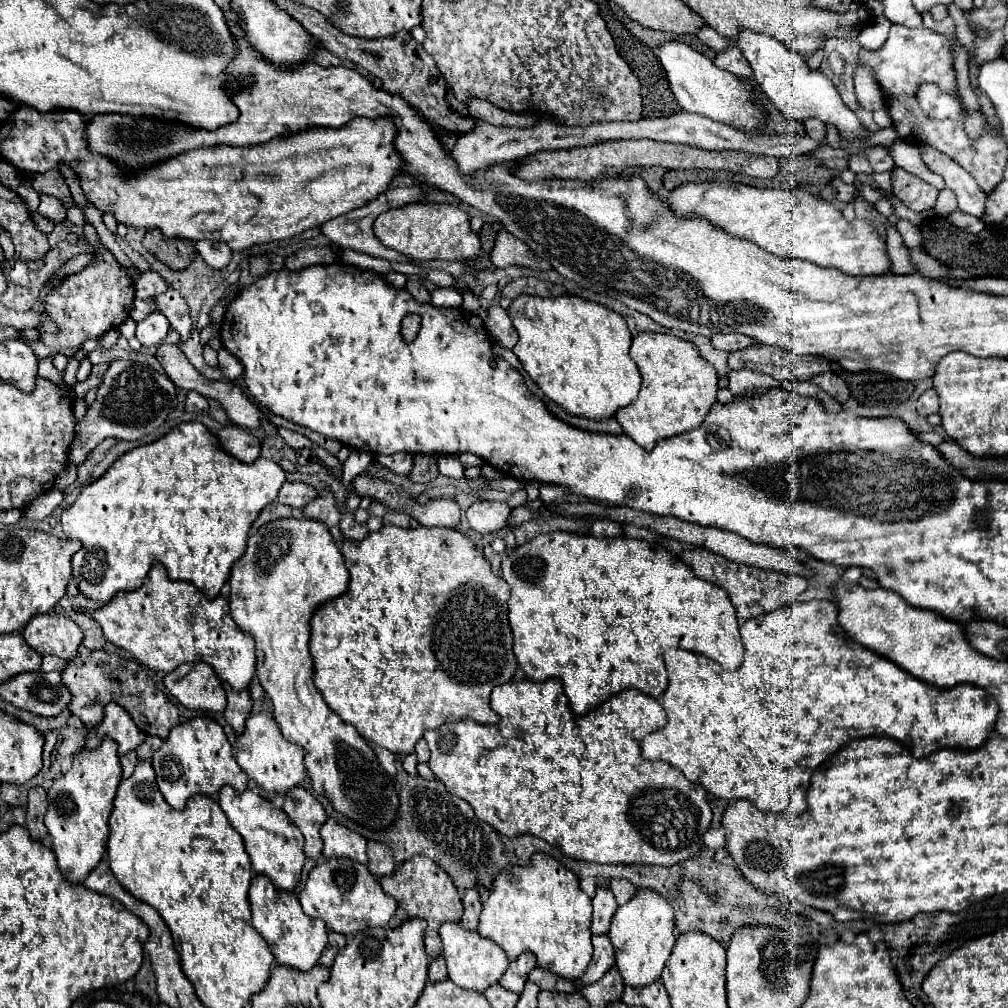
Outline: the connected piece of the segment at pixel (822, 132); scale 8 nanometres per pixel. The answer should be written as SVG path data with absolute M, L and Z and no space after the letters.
M816 118L814 120L806 120L804 122L804 130L816 142L824 142L824 138L826 138L826 126L820 120L816 120Z

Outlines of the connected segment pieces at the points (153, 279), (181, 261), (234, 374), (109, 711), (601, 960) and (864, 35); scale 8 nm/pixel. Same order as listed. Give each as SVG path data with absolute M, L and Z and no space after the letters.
M147 271L143 274L135 283L135 297L147 299L160 295L168 290L167 284L158 273Z
M156 230L146 232L142 244L150 254L154 254L160 262L164 262L172 270L184 270L186 266L192 264L194 256L196 256L194 242L168 240L168 238L160 236L160 232L156 232Z
M222 348L220 352L218 352L218 362L220 362L220 372L224 374L224 378L228 378L228 380L236 380L238 376L242 376L242 366L240 366L240 362L236 360L236 356L232 356L226 348Z
M108 704L108 708L104 712L106 712L106 716L100 726L106 732L106 736L110 736L118 744L120 756L136 750L138 744L144 742L144 738L146 738L144 732L134 724L134 720L128 716L128 712L124 708L120 708L120 704Z
M606 934L592 936L592 946L594 946L592 960L590 960L586 972L576 980L578 990L584 988L584 984L594 984L614 966L614 948L612 948L610 938Z
M876 16L858 36L858 44L866 50L878 50L884 46L886 42L886 36L888 36L888 30L890 30L892 22L884 16Z

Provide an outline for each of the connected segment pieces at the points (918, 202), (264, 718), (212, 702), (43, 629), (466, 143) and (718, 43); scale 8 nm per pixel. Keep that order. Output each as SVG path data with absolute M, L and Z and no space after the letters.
M898 166L892 168L890 174L892 174L892 194L914 212L922 212L936 204L938 190L932 184L916 178L914 174Z
M260 712L252 714L246 720L246 728L236 742L236 762L260 788L264 788L266 792L284 794L290 788L300 786L306 778L306 768L302 760L304 760L304 748L300 744L288 742L270 714Z
M186 662L178 666L164 676L164 686L186 708L212 712L224 712L226 708L226 692L212 666L204 662Z
M48 612L30 618L22 630L22 638L42 656L52 654L62 660L72 660L84 634L70 618Z
M480 120L476 130L462 134L454 146L458 168L462 172L474 172L492 166L492 162L506 162L528 156L530 146L514 144L506 136L506 128L508 126L492 126Z
M704 26L704 28L698 32L698 38L700 38L700 42L704 42L706 46L710 46L710 48L716 50L716 52L726 50L726 48L730 46L730 42L724 40L724 38L720 38L720 34L718 34L714 28L710 28L710 26Z

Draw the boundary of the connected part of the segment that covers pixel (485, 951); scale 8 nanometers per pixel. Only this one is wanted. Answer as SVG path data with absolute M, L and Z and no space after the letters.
M458 922L442 924L440 938L444 944L442 956L448 966L448 978L464 990L484 992L488 986L496 984L502 978L502 974L506 972L506 968L510 964L508 958L504 956L504 950L496 948L496 944L492 944L492 940L484 940L482 936L478 936L478 932L464 930Z

